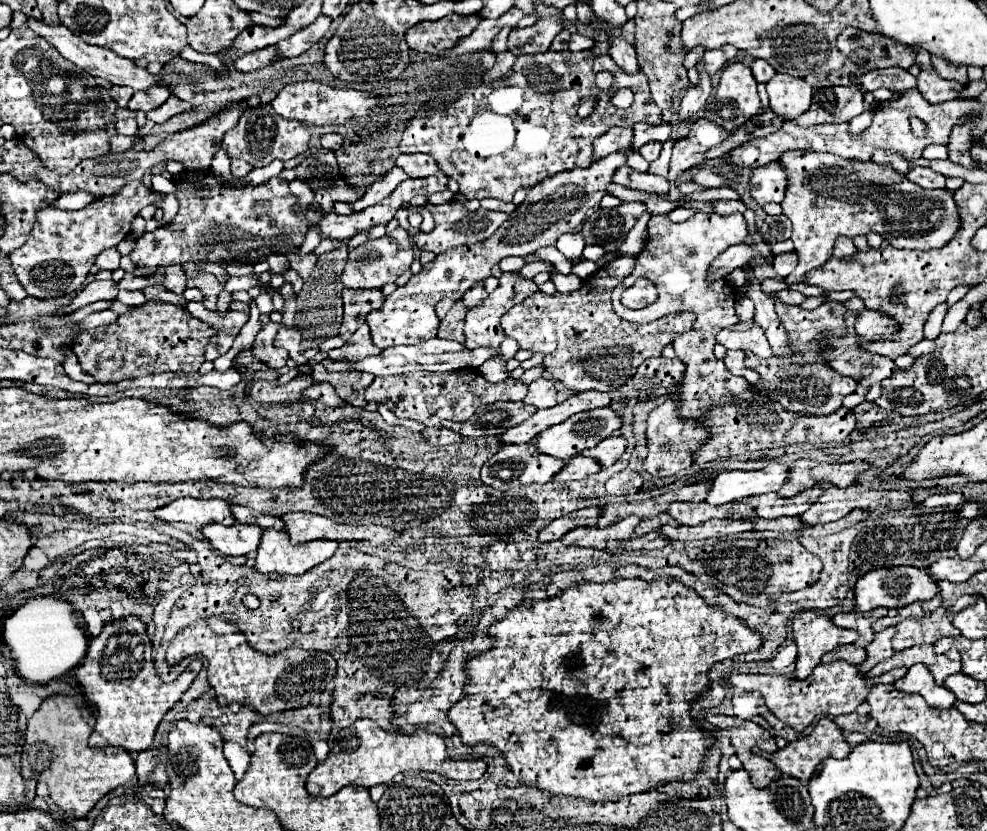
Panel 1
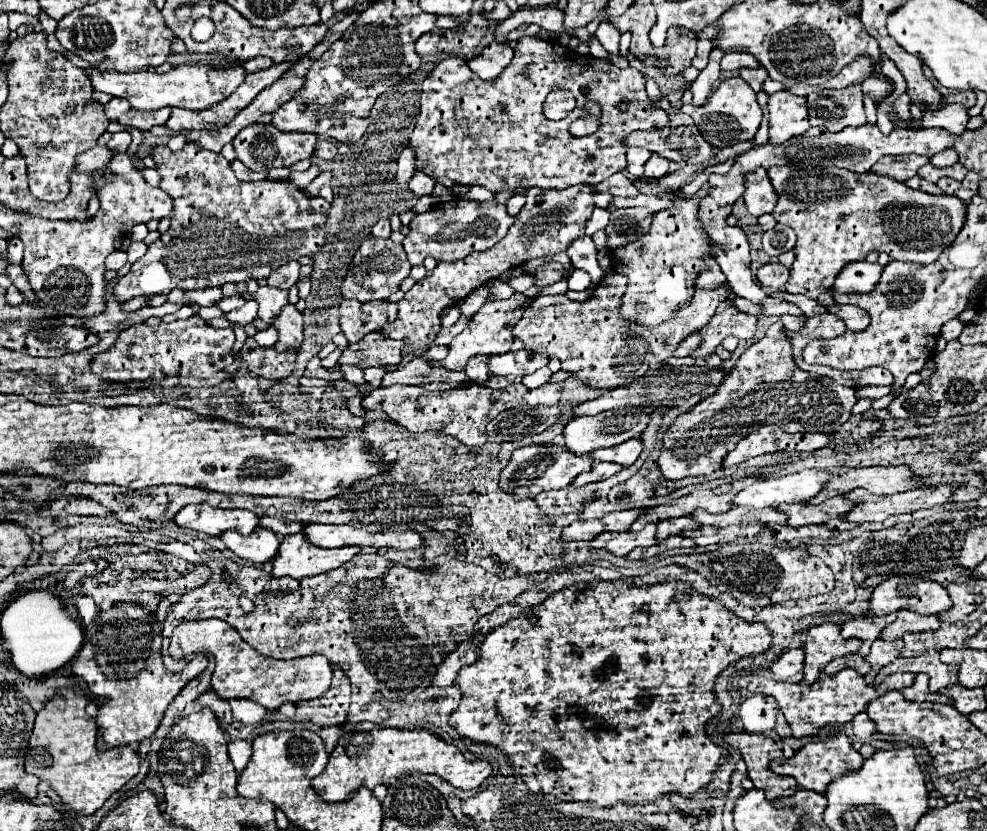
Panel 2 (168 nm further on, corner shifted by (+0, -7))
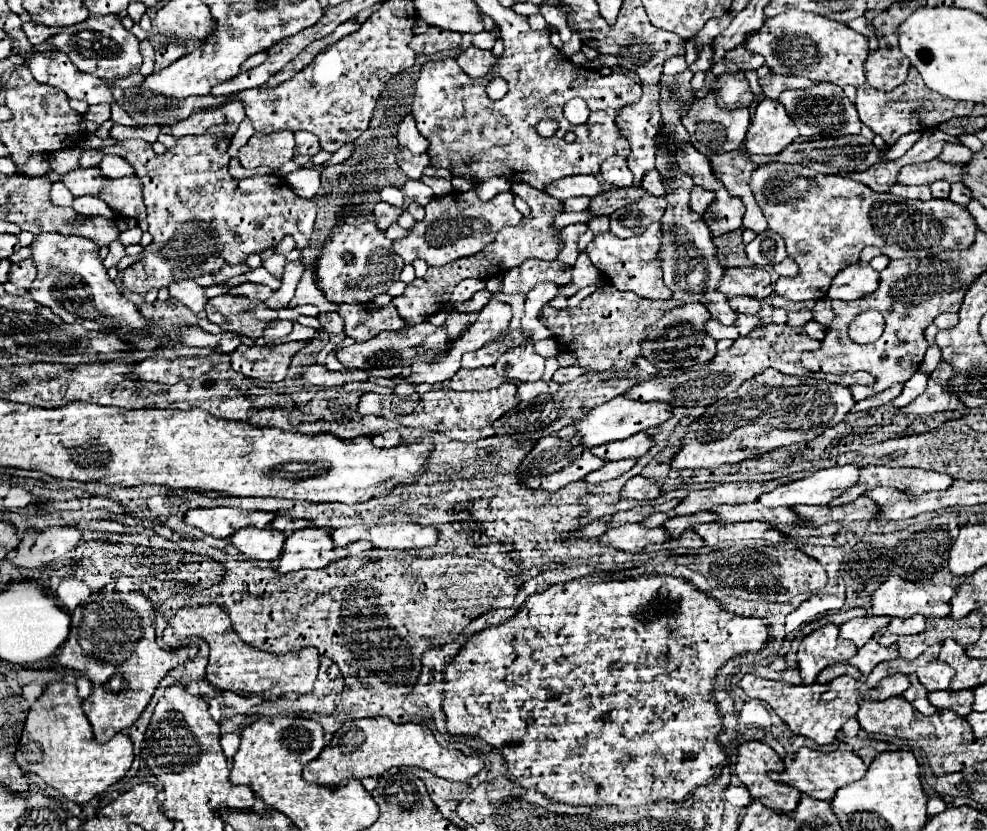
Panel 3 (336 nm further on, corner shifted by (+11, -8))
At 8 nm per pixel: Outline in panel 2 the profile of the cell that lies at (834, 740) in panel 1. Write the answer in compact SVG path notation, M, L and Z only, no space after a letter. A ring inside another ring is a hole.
M834 733L822 741L814 741L814 743L808 743L804 745L800 751L796 751L790 759L786 759L784 763L780 765L770 765L770 769L774 773L780 773L780 775L790 775L796 779L798 787L802 789L812 789L816 793L824 793L826 791L826 785L836 777L836 775L842 775L850 769L858 769L862 767L864 759L862 755L852 747L850 739L844 735L844 733Z

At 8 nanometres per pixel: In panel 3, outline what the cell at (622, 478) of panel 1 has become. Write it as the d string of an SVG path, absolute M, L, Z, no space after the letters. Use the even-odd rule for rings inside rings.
M631 478L623 488L623 498L637 498L637 500L655 500L661 494L661 482L657 478Z

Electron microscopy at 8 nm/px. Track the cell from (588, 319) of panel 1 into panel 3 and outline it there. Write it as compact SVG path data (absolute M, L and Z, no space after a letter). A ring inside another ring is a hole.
M605 286L587 296L577 308L557 310L547 303L541 313L547 327L555 332L559 346L579 358L577 366L589 368L589 372L627 372L635 368L633 360L639 356L639 346L645 340L645 326L659 320L675 304L679 302L651 302L633 292L619 292L613 286Z

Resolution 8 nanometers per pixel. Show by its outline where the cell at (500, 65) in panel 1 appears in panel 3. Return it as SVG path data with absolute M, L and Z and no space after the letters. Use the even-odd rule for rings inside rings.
M469 46L467 50L463 50L457 56L457 64L471 78L481 78L481 76L489 74L489 70L493 68L495 62L497 62L497 58L489 50L479 50L475 46Z

